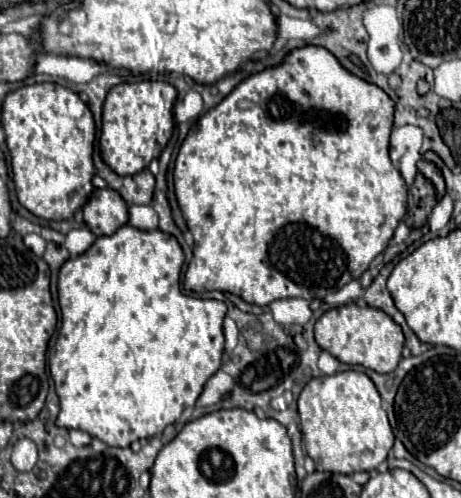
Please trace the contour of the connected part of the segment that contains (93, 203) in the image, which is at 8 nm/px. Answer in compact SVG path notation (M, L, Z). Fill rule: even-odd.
M110 187L94 189L82 211L88 229L96 237L112 235L116 229L128 223L128 205L124 203L122 195Z

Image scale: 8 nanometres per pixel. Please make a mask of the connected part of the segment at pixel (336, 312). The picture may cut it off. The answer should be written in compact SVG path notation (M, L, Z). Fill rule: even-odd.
M348 303L336 309L328 309L314 327L316 343L330 351L338 361L348 365L364 365L378 373L392 373L398 367L404 347L404 335L396 321L392 321L382 309L368 305Z

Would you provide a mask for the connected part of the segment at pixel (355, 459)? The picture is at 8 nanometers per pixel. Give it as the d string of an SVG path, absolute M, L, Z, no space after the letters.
M342 371L330 377L322 375L318 379L312 379L302 389L297 399L297 410L302 419L302 437L304 437L306 453L316 463L318 471L344 473L344 475L352 475L356 471L372 471L382 461L386 461L386 455L394 445L394 433L390 429L386 411L382 409L380 395L366 373Z

